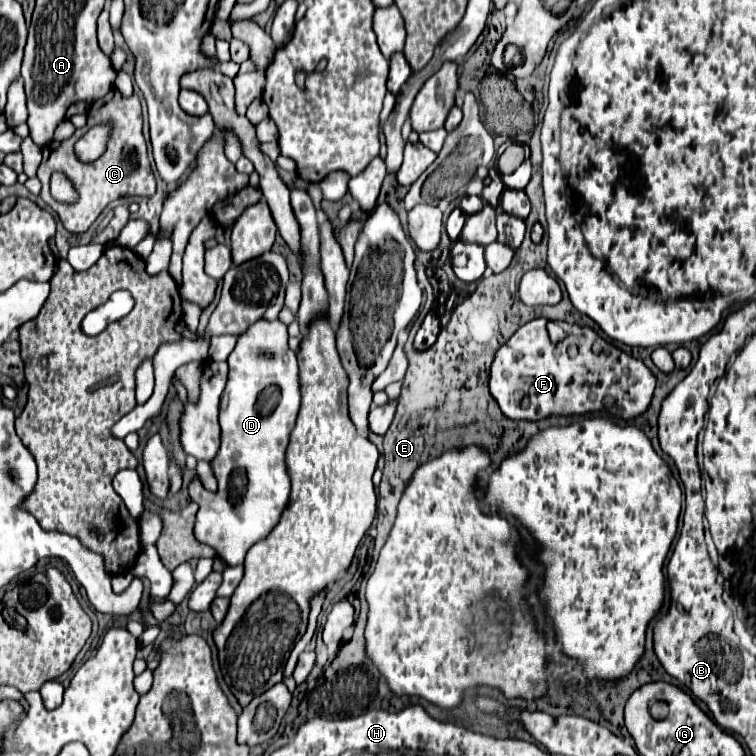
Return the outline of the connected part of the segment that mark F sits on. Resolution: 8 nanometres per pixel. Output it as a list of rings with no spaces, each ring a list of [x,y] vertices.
[[[536,318],[520,326],[492,360],[488,388],[506,418],[542,420],[550,414],[608,412],[630,420],[650,406],[656,378],[642,360],[606,342],[592,328],[566,322],[562,322],[562,328],[570,336],[560,344],[552,344],[546,322],[546,318]]]

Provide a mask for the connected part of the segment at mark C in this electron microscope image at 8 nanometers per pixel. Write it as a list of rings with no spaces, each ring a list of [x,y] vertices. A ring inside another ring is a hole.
[[[112,88],[104,98],[100,98],[98,102],[90,104],[88,108],[88,122],[84,128],[76,130],[74,136],[70,136],[64,142],[50,142],[42,148],[44,152],[44,160],[38,168],[38,180],[42,182],[42,202],[54,212],[58,214],[60,222],[64,224],[64,228],[70,228],[70,232],[78,230],[78,234],[86,232],[90,228],[90,224],[96,220],[96,216],[110,204],[110,200],[116,198],[124,198],[124,196],[152,196],[156,192],[156,180],[150,162],[148,162],[148,154],[146,154],[146,142],[142,136],[142,108],[140,108],[140,100],[136,94],[124,98],[118,88]],[[102,120],[112,120],[114,122],[114,130],[108,142],[106,152],[92,164],[82,164],[74,158],[74,142],[96,122]],[[50,172],[66,172],[71,182],[74,182],[74,188],[78,192],[78,202],[74,206],[62,206],[56,200],[52,200],[50,192],[48,192],[48,182],[50,182]]]

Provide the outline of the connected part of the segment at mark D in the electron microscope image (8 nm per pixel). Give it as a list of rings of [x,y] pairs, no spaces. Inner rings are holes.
[[[264,318],[252,324],[244,334],[238,336],[238,344],[228,358],[228,366],[230,366],[230,376],[220,400],[220,452],[212,462],[218,480],[218,492],[212,494],[204,490],[198,478],[192,480],[188,492],[190,498],[200,506],[194,524],[196,540],[206,546],[212,546],[228,566],[238,566],[244,562],[248,548],[258,540],[266,538],[274,530],[288,504],[288,494],[290,494],[290,478],[286,472],[284,454],[288,448],[290,430],[294,428],[296,414],[300,408],[300,384],[298,384],[296,354],[288,348],[286,324],[282,324],[280,320],[268,322]],[[240,474],[246,476],[244,492],[242,486],[236,484],[240,480]]]

